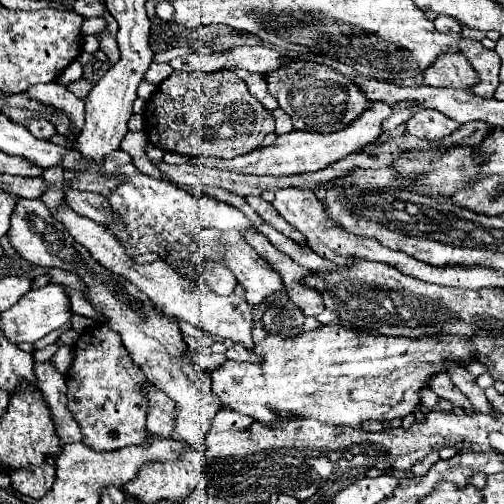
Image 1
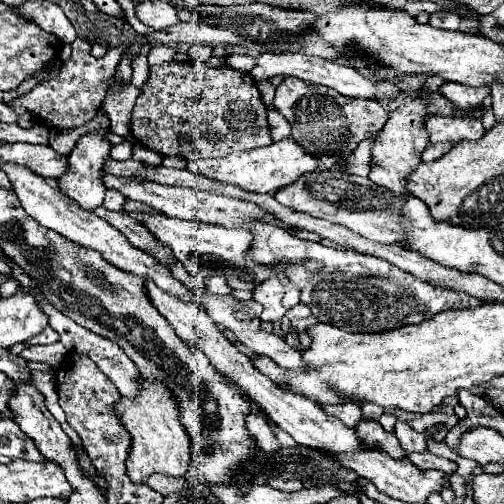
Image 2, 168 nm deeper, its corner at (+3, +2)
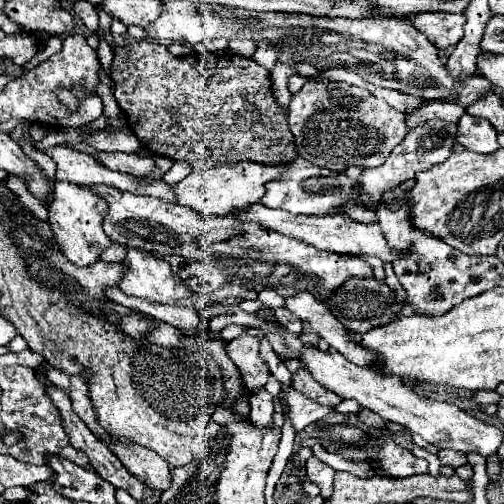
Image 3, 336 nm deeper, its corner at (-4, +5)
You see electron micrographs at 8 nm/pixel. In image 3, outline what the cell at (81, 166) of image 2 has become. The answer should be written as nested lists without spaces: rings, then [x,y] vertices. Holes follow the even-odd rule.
[[[57,181],[55,197],[49,205],[49,223],[55,231],[57,243],[61,245],[67,259],[75,265],[91,265],[103,249],[109,247],[109,237],[103,231],[103,215],[107,213],[107,203],[97,197],[97,193],[89,187],[75,185],[69,181]]]

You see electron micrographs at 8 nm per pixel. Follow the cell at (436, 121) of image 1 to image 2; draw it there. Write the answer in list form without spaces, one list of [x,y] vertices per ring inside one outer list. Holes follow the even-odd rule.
[[[430,116],[428,118],[430,142],[460,142],[480,140],[486,130],[478,118],[470,116]]]

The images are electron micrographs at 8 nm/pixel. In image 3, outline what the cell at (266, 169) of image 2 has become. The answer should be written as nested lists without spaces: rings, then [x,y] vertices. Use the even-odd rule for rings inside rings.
[[[249,161],[223,163],[205,171],[193,169],[183,181],[175,185],[175,191],[179,197],[179,205],[191,207],[205,217],[229,215],[237,211],[239,207],[257,203],[263,197],[263,189],[267,181],[277,181],[279,177],[283,177],[283,173],[287,173],[287,169],[291,169],[291,165],[259,165],[259,163],[249,163]]]

